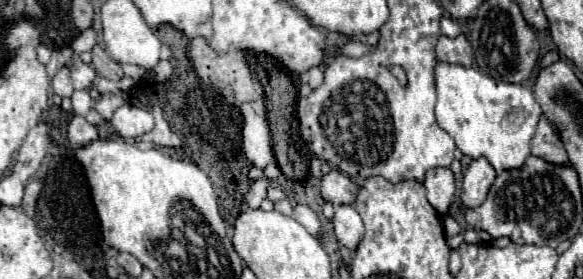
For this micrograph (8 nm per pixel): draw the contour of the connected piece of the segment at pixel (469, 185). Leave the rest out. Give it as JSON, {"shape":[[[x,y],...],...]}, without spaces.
{"shape":[[[477,158],[469,164],[469,168],[465,170],[465,178],[463,178],[463,194],[461,194],[461,202],[467,208],[477,208],[479,204],[483,204],[489,186],[495,182],[495,170],[491,168],[491,164],[485,158]]]}

